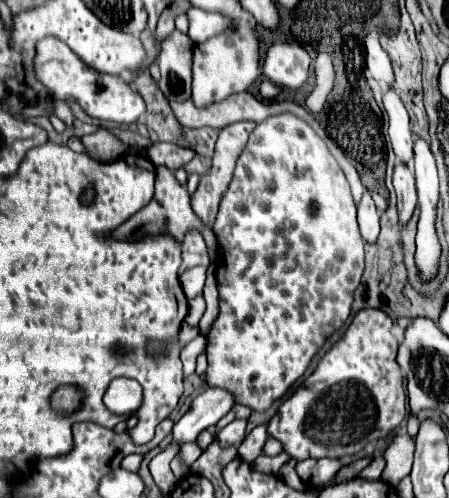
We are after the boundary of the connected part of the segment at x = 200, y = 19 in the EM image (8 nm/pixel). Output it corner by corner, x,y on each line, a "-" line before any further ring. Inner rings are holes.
190,8
188,20
190,20
188,36
196,44
202,44
208,38
216,36
218,32
226,32
230,26
234,26
232,18
222,16
220,12
202,12
202,8

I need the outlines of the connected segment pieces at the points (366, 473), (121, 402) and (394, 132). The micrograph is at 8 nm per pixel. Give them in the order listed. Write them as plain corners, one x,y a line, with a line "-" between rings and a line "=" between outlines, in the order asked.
376,456
376,458
360,472
360,476
362,476
362,478
368,478
368,480
376,480
376,478
380,478
382,470
384,470
384,458
382,458
382,456
=
130,378
112,380
104,394
106,408
116,414
134,412
140,406
140,402
142,402
142,386
=
386,90
384,92
384,108
390,116
390,140
392,140
392,148
396,158
410,166
412,158
414,158
414,134
410,130
410,116
400,100
400,96
394,90

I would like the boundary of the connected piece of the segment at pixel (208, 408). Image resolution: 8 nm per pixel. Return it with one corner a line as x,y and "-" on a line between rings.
206,388
200,396
196,396
188,408
188,412
174,424
172,442
170,444
186,444
194,442
202,430
216,424
230,408
232,408
230,392
222,392
220,388

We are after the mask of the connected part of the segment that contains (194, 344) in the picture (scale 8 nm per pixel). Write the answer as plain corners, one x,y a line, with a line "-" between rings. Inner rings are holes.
196,336
188,346
182,348
180,352
180,360
184,364
184,376
192,374
196,368
196,356
206,348
206,338
204,336

